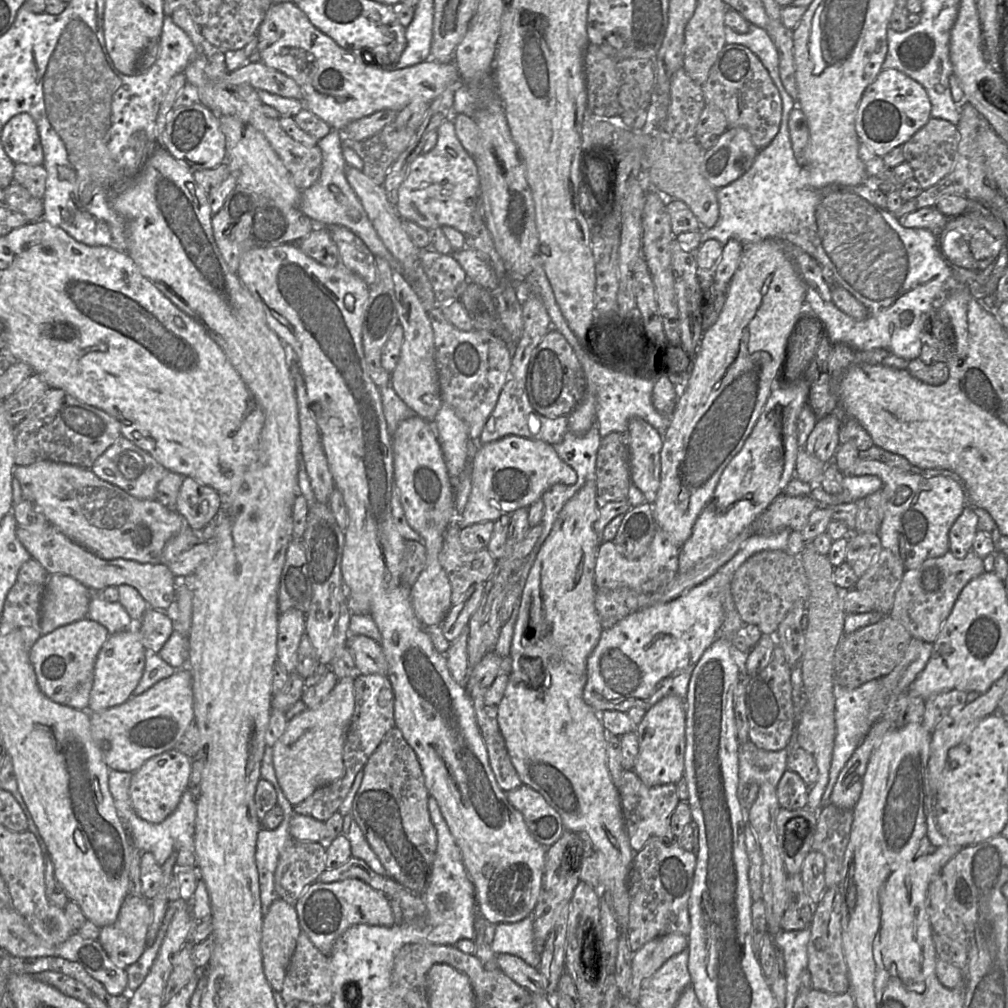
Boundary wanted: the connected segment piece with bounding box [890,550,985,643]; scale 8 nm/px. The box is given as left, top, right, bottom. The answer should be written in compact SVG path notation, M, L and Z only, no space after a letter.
M972 550L963 559L954 557L950 551L940 557L927 559L917 568L905 570L901 584L896 591L890 615L900 622L912 637L923 642L934 643L963 588L984 572L983 558Z

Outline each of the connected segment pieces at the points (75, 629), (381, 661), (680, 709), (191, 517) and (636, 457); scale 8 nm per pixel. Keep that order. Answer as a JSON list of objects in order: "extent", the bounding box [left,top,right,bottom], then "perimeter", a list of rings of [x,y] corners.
[{"extent":[29,617,109,710],"perimeter":[[[88,617],[41,635],[29,650],[30,661],[41,691],[57,703],[88,710],[96,658],[109,636],[103,625]]]},{"extent":[347,635,388,676],"perimeter":[[[349,635],[347,647],[360,675],[382,674],[387,676],[388,664],[379,643],[364,635]]]},{"extent":[634,695,686,786],"perimeter":[[[667,695],[647,709],[636,727],[639,752],[634,772],[647,786],[676,784],[685,773],[686,702],[677,695]]]},{"extent":[174,477,221,531],"perimeter":[[[185,477],[174,506],[193,531],[200,531],[216,516],[221,505],[221,496],[210,486],[193,478]]]},{"extent":[628,417,662,505],"perimeter":[[[640,417],[629,420],[628,431],[631,484],[635,485],[643,493],[645,501],[652,505],[660,486],[662,435]]]}]

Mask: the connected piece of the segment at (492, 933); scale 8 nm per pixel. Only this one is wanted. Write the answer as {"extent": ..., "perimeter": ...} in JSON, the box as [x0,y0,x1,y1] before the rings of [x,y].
{"extent":[485,915,541,967],"perimeter":[[[532,915],[515,923],[489,923],[485,936],[496,955],[515,955],[532,967],[539,967],[541,953],[534,942]]]}

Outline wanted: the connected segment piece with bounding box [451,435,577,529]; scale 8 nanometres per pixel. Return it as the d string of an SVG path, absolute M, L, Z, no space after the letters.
M515 435L503 437L499 440L482 445L477 449L474 460L473 460L472 471L471 471L471 492L469 494L469 497L468 497L468 500L467 500L467 503L465 505L463 512L460 515L457 515L457 512L456 512L456 518L451 523L457 523L459 527L462 529L462 528L465 528L467 526L470 526L479 522L487 522L487 521L495 522L496 520L500 519L502 516L511 514L519 508L528 509L533 503L542 499L542 495L552 485L557 484L557 483L562 483L565 485L572 485L576 482L576 480L577 480L576 472L569 465L567 465L563 460L560 459L553 445L547 442L544 442L542 440L532 440L532 439L527 439L527 438L523 438L523 437L515 436Z

